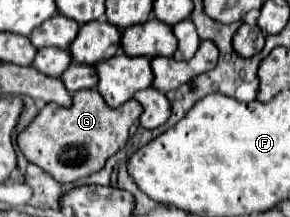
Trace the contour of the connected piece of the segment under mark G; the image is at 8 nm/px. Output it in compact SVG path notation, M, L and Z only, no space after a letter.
M96 88L82 90L74 94L74 104L70 108L46 104L34 122L18 134L16 142L26 160L40 166L56 182L76 182L102 170L106 160L126 146L130 126L140 118L140 114L142 106L134 98L120 108L110 108Z

